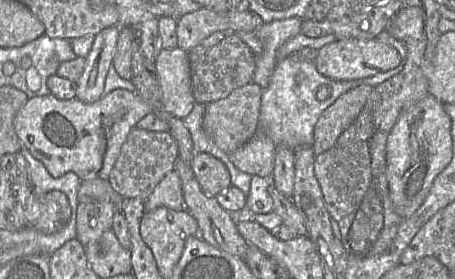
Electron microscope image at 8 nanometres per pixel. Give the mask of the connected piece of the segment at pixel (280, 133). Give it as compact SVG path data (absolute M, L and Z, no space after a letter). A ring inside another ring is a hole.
M386 29L375 38L396 49L399 53L400 62L396 68L372 77L336 81L320 74L314 62L303 60L295 54L279 59L270 78L269 85L262 90L259 131L270 137L276 146L283 144L293 150L301 146L312 146L314 143L314 128L320 115L326 108L334 103L339 96L360 85L375 87L395 76L403 69L406 62L404 42L391 36ZM323 85L329 87L330 94L326 99L319 100L317 98L317 91L318 88Z

